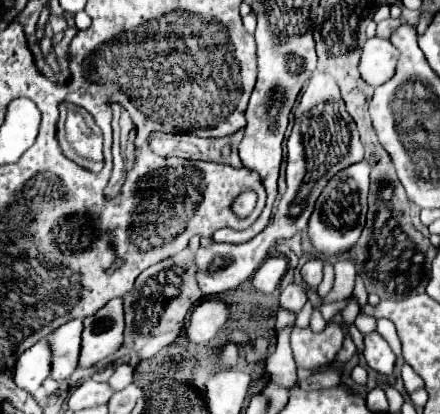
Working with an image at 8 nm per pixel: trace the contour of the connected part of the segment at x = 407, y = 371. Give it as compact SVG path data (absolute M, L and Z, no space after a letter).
M405 364L405 366L403 366L401 376L403 376L403 382L405 382L405 390L407 390L409 394L411 394L411 392L415 392L417 388L423 388L423 380L413 372L413 368L411 368L409 364Z

